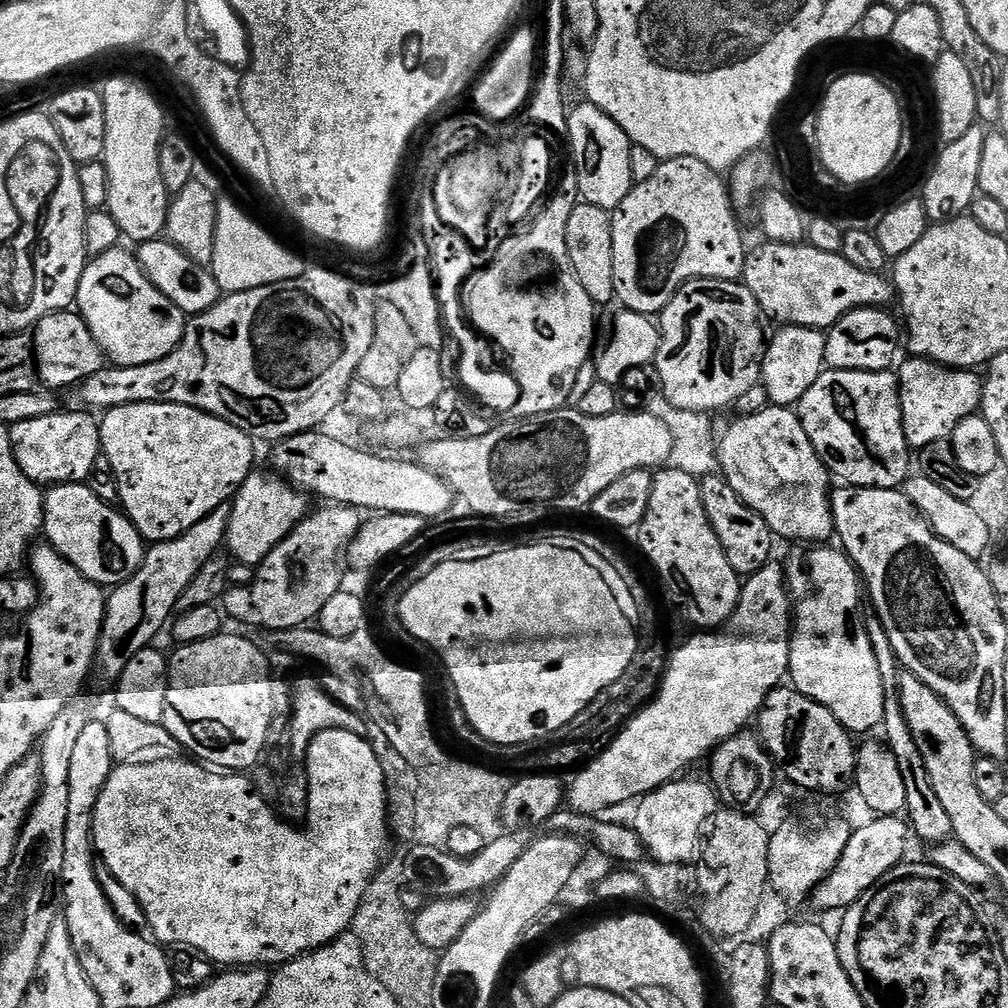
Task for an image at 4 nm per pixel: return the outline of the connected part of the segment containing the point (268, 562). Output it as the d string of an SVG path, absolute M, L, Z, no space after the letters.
M324 506L321 512L315 512L316 511L313 511L311 514L305 516L303 522L300 523L286 539L278 542L278 546L274 546L274 550L270 550L268 557L255 569L256 577L253 578L252 585L250 585L249 588L246 586L234 588L234 586L232 586L226 590L222 597L222 610L227 617L229 615L246 626L262 626L268 630L274 630L274 632L291 631L293 628L303 627L309 622L315 621L317 617L319 617L320 611L326 606L326 602L330 602L330 598L334 598L334 594L341 591L343 584L340 583L344 580L344 564L340 561L340 552L342 556L342 553L347 549L348 545L351 544L353 536L359 532L362 523L362 512L359 508L349 508L347 506Z

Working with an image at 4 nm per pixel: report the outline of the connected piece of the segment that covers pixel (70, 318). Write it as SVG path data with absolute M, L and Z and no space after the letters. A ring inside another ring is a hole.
M76 310L51 312L46 318L39 320L34 325L30 343L34 349L34 371L39 383L52 390L68 388L71 384L72 387L78 386L106 364L106 357L94 334Z

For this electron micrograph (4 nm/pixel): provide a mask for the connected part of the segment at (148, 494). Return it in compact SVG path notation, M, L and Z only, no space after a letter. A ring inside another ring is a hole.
M127 404L109 408L99 417L100 450L108 459L112 476L116 479L119 507L148 542L173 540L190 526L202 522L216 508L225 507L233 499L237 488L253 471L253 437L230 422L219 420L208 412L181 404Z

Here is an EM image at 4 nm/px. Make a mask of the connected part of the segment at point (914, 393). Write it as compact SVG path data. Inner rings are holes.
M908 358L902 364L898 368L900 412L904 415L904 437L909 449L923 450L947 441L958 422L981 407L982 380L975 371L946 368L919 358Z

